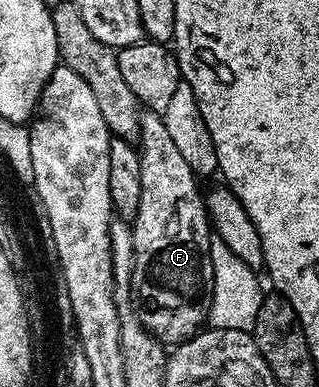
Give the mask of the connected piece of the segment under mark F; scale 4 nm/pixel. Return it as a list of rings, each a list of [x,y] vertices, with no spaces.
[[[142,111],[141,114],[141,134],[139,137],[139,151],[141,154],[141,165],[139,166],[139,179],[143,182],[143,194],[139,198],[139,210],[137,216],[131,221],[133,230],[133,273],[129,279],[128,291],[133,292],[133,308],[137,321],[145,327],[147,331],[161,341],[165,346],[177,346],[182,341],[192,339],[198,332],[206,327],[209,318],[209,307],[213,301],[213,263],[209,257],[209,242],[211,239],[211,225],[209,222],[209,213],[205,210],[205,201],[203,199],[202,189],[197,189],[199,184],[198,177],[193,175],[191,166],[183,159],[183,154],[179,154],[175,142],[171,139],[171,134],[167,134],[162,113]]]

